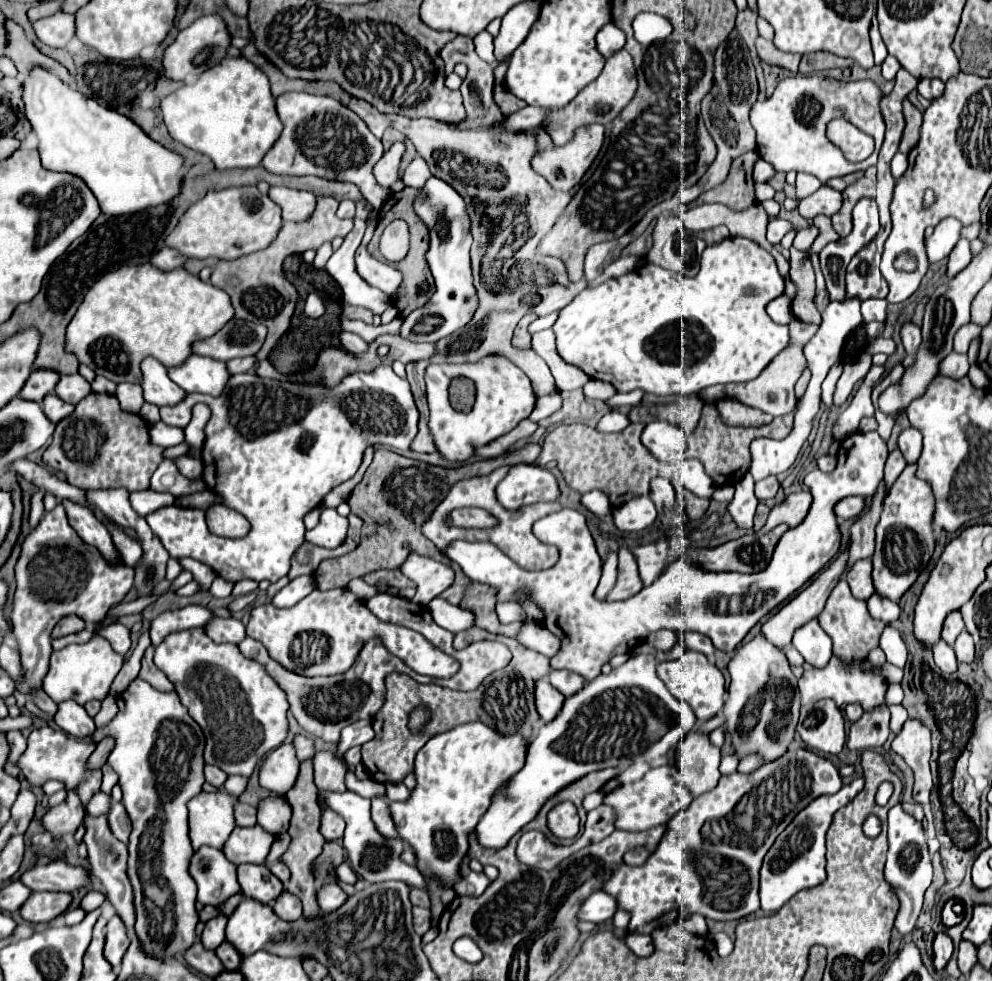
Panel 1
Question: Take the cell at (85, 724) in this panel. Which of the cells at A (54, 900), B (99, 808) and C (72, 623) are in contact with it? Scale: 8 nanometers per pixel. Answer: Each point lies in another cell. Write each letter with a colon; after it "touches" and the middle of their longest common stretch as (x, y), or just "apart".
A: apart
B: apart
C: apart

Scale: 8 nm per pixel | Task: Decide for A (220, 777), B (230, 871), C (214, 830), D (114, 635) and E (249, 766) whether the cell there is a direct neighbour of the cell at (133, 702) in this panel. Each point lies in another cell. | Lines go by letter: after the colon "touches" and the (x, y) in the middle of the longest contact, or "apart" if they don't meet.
A: touches (204, 774)
B: touches (192, 876)
C: touches (187, 820)
D: apart
E: touches (195, 721)

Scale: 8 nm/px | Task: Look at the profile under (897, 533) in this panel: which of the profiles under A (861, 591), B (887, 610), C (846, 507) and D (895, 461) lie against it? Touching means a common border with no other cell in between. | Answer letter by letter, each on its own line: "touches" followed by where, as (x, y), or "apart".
A: touches (871, 575)
B: touches (886, 597)
C: apart
D: touches (895, 480)

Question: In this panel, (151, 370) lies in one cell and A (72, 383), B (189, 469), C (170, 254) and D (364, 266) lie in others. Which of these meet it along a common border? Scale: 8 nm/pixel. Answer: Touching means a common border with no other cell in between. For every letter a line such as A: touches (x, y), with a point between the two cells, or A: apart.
A: apart
B: apart
C: apart
D: apart

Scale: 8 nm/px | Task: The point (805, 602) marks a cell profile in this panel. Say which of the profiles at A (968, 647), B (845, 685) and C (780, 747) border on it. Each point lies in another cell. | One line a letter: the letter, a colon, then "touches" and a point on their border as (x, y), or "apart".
A: apart
B: apart
C: touches (771, 643)

